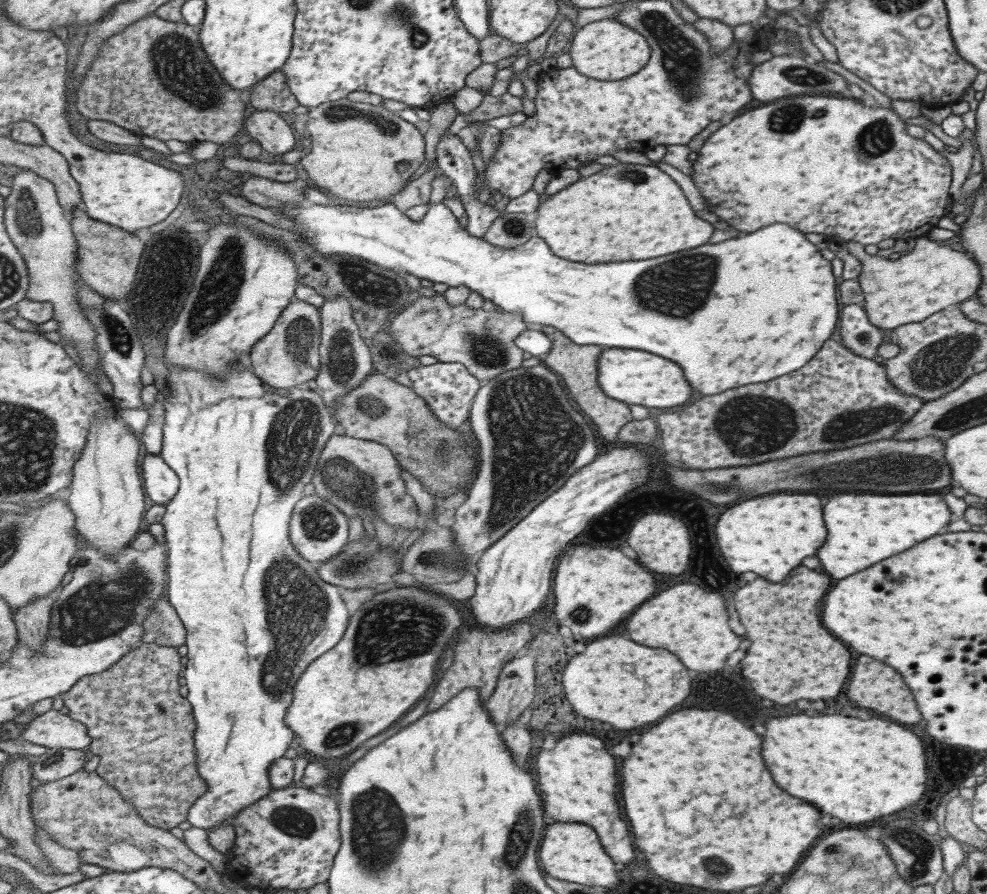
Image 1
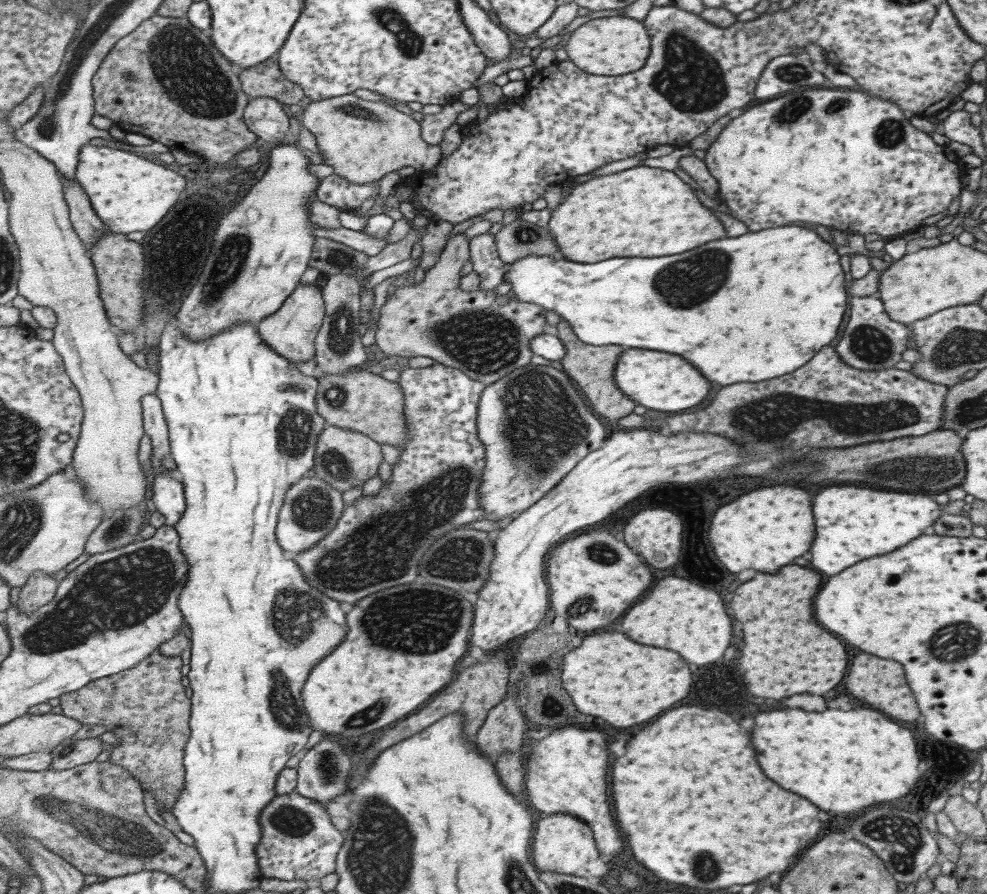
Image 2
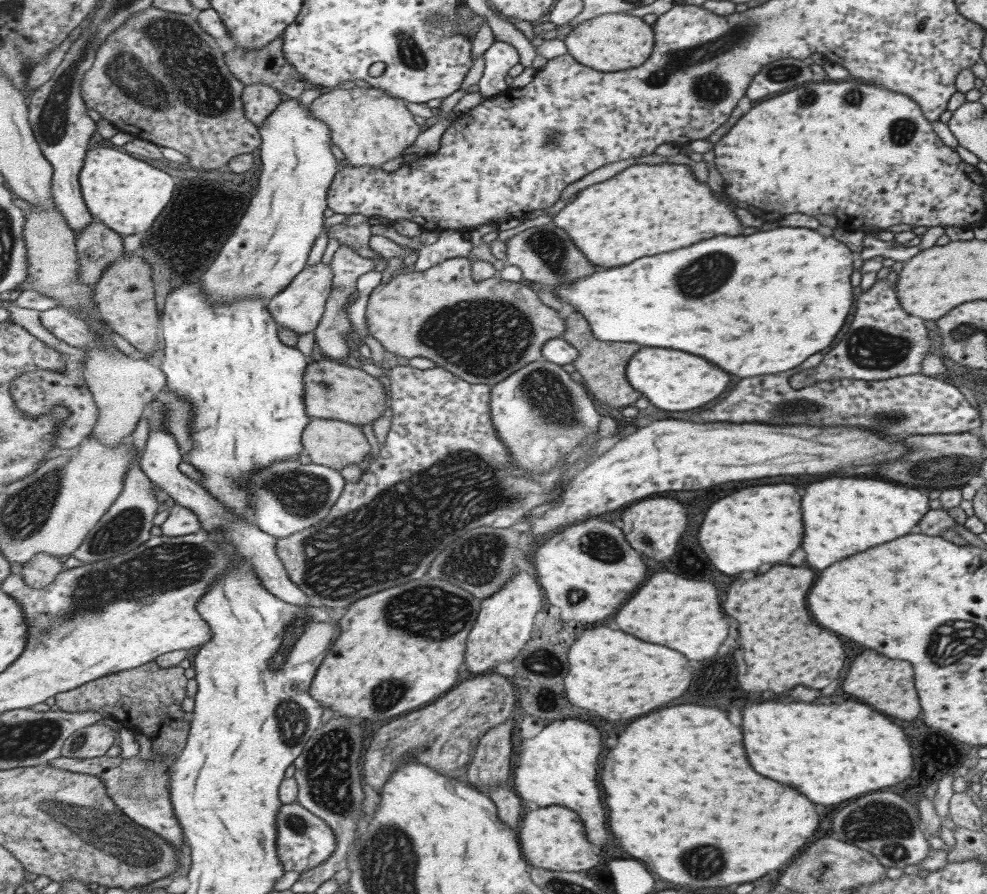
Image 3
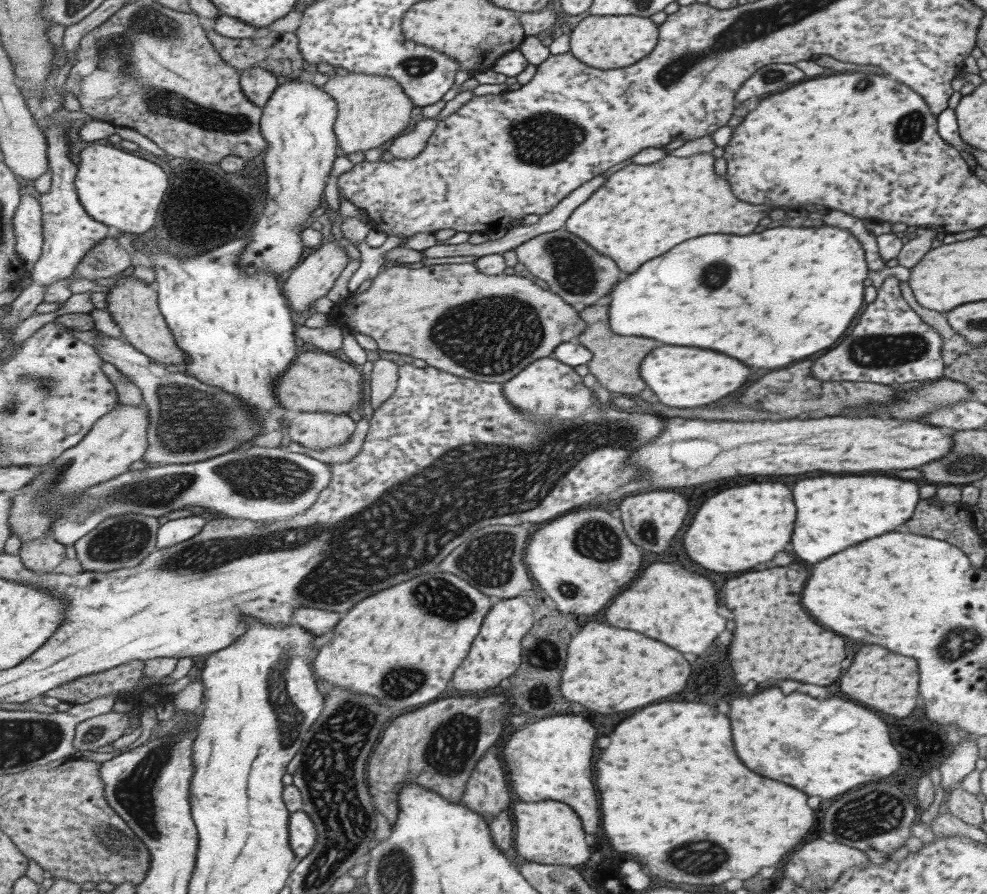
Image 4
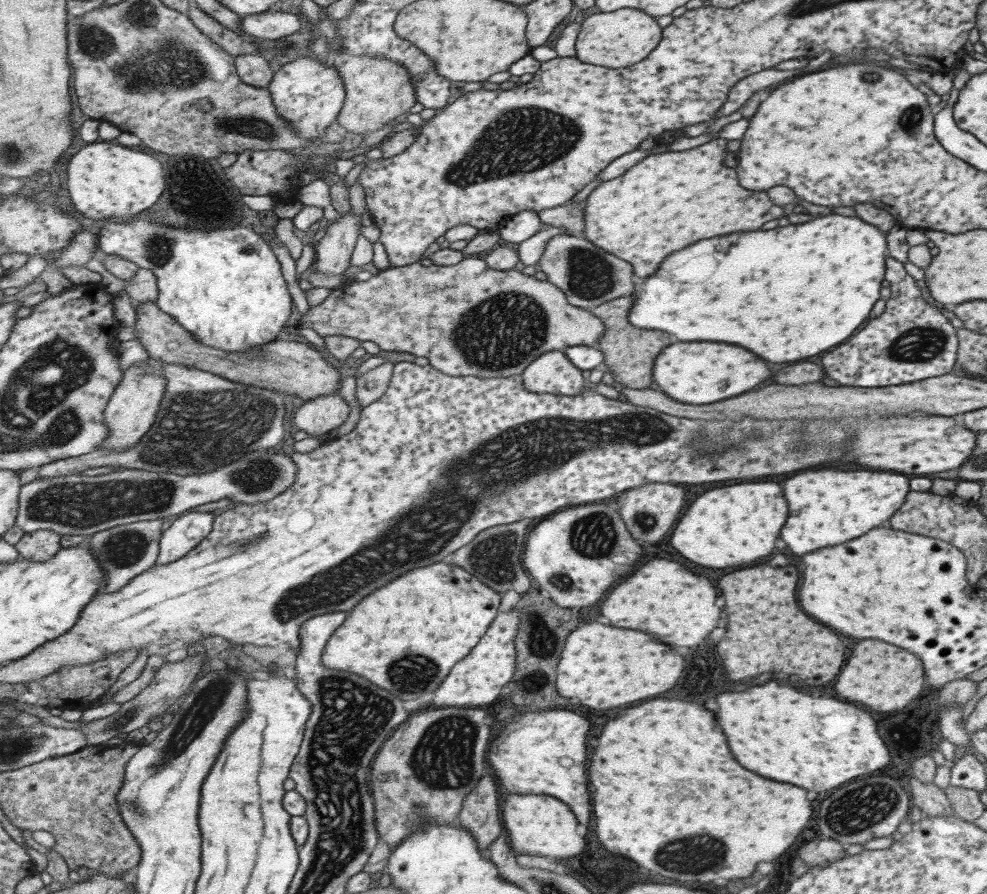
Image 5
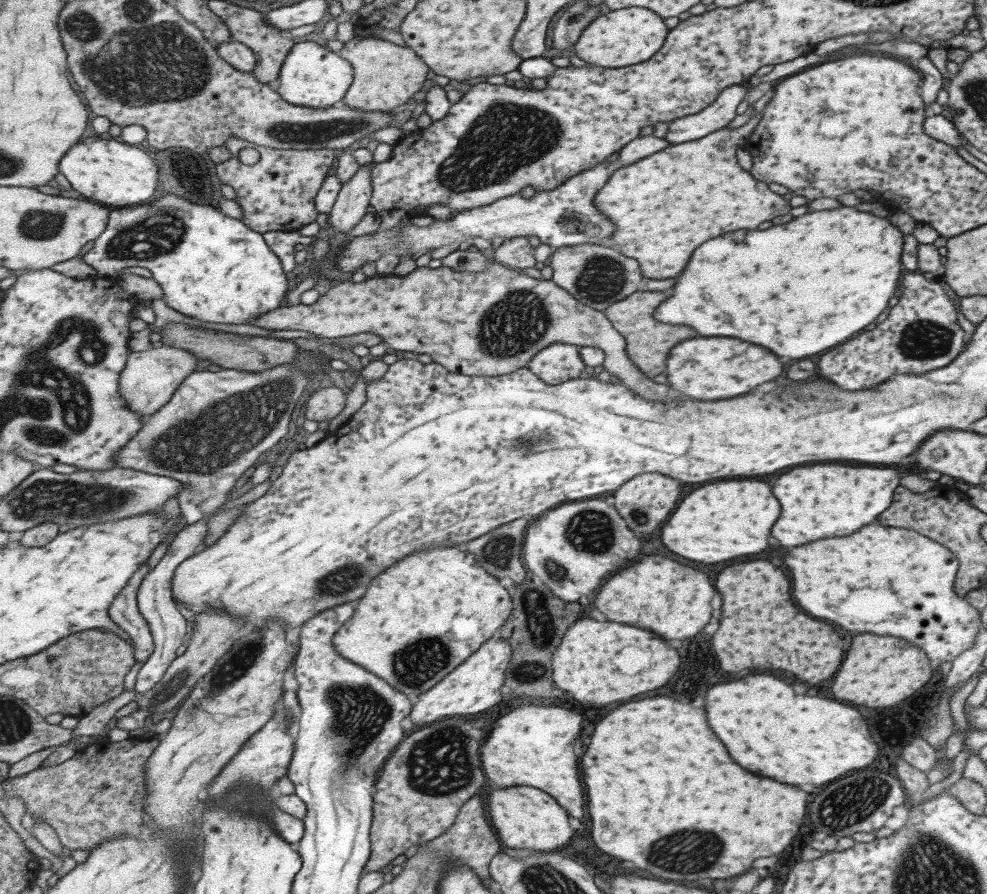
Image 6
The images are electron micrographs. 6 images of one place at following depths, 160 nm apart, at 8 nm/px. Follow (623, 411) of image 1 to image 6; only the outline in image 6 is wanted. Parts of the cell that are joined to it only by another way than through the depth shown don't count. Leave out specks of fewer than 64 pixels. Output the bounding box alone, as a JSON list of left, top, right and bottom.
[602,290,697,378]

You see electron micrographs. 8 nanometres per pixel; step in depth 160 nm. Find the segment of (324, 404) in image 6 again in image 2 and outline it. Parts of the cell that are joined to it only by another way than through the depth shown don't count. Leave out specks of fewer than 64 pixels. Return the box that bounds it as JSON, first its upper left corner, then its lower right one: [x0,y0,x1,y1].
[316,425,385,491]

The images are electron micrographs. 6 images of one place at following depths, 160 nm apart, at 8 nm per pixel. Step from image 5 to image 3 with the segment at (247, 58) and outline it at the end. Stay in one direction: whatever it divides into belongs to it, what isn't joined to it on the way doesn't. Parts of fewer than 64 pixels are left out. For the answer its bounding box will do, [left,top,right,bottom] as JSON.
[243,84,283,126]

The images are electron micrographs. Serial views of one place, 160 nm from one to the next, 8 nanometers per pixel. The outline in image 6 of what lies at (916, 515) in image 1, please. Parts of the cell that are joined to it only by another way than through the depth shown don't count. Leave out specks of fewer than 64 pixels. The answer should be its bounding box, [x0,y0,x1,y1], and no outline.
[771,464,900,546]

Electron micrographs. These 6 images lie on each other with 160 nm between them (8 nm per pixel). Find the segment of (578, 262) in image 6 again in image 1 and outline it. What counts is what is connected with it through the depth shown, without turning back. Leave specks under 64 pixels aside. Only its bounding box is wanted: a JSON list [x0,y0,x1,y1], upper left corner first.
[484,213,535,248]

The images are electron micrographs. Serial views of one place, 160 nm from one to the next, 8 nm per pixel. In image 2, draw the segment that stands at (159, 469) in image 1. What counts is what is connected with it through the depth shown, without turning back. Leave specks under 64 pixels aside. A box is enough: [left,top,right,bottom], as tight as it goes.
[152,471,187,528]

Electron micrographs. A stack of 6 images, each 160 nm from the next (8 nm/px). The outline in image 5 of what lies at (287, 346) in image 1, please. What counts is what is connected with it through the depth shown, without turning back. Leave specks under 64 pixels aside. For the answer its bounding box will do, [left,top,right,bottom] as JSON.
[312,212,359,275]

